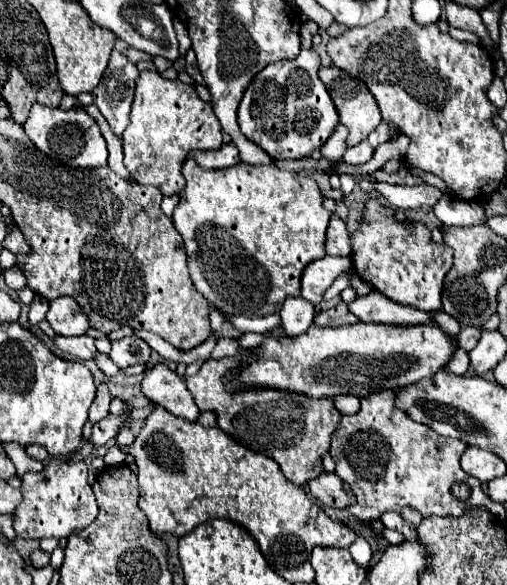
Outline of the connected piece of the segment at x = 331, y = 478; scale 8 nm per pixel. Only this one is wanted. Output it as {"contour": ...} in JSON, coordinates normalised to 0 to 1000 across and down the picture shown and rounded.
{"contour":[[[631,809],[627,815],[607,822],[611,843],[643,867],[679,870],[698,860],[698,846],[679,836],[679,822],[663,809]]]}

